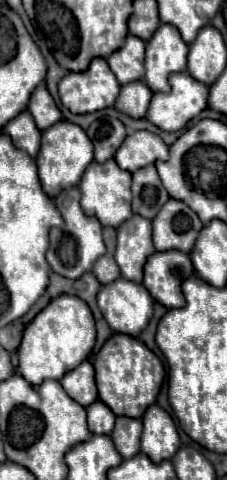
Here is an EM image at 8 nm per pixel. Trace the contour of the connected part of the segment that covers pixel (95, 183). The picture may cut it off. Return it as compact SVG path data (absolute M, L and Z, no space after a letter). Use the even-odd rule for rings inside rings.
M109 160L103 164L91 162L87 168L87 178L83 174L79 182L79 190L81 190L81 208L85 210L85 214L97 218L101 226L117 228L121 222L125 222L125 218L133 216L131 212L131 174L121 170L115 160Z

